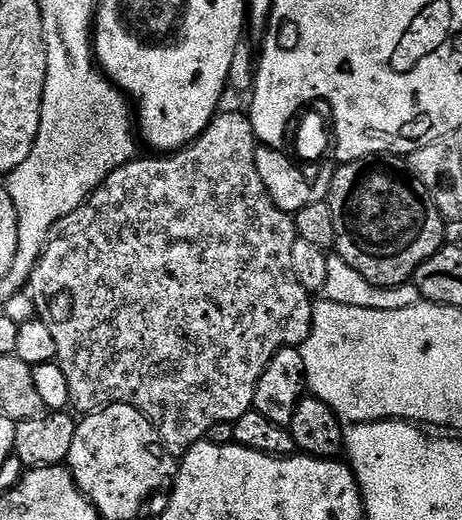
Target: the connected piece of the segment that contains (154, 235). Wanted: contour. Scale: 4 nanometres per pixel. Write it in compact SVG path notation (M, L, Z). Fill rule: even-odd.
M218 111L213 117L213 121L207 126L207 130L192 144L182 148L172 154L154 155L154 160L141 160L142 158L134 158L129 163L119 166L108 178L99 185L97 189L91 193L89 199L81 204L71 214L67 214L67 218L60 220L54 226L49 234L48 243L45 245L44 252L38 258L33 275L29 277L27 288L33 291L33 304L37 307L36 315L47 326L51 326L51 335L55 338L55 348L57 350L56 363L61 364L61 372L65 375L65 384L69 387L69 400L75 407L81 411L81 414L91 412L99 412L102 408L106 408L109 404L126 404L127 406L135 406L142 412L152 424L157 427L157 431L161 433L161 442L169 450L170 456L180 458L206 439L205 436L212 428L217 428L220 424L232 425L237 420L243 418L253 408L253 399L255 398L255 390L259 386L259 378L263 378L263 370L267 370L267 366L271 362L271 358L275 358L275 354L280 348L296 348L305 343L305 339L311 334L313 329L313 306L314 297L305 289L303 282L299 282L297 271L293 265L293 251L299 239L294 217L290 213L283 211L272 198L269 197L269 191L265 189L263 178L257 169L257 153L259 151L259 141L257 135L253 133L253 127L249 121L248 115L244 111L239 112L223 112Z

